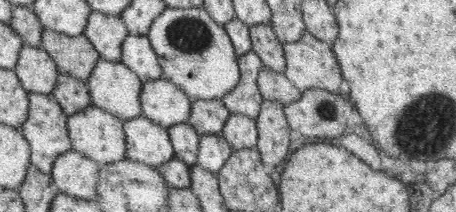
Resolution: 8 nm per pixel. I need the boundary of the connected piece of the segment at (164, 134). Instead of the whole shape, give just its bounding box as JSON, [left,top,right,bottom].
[123,115,174,168]

